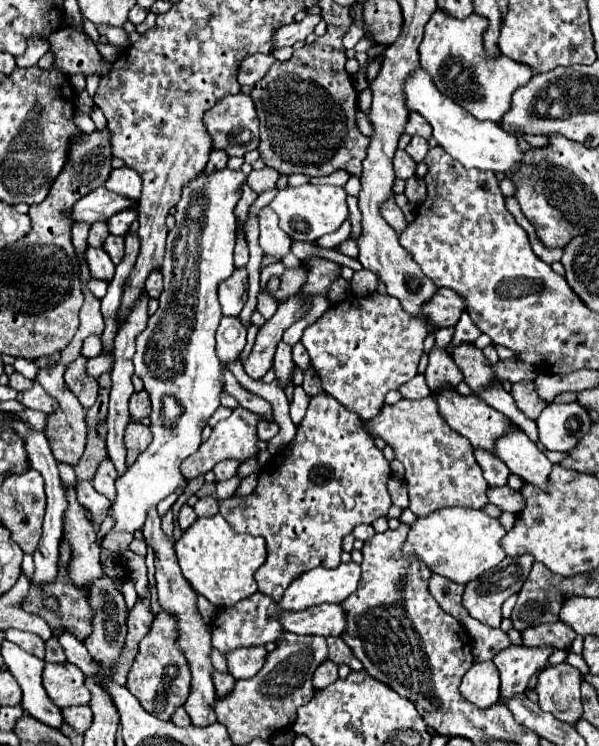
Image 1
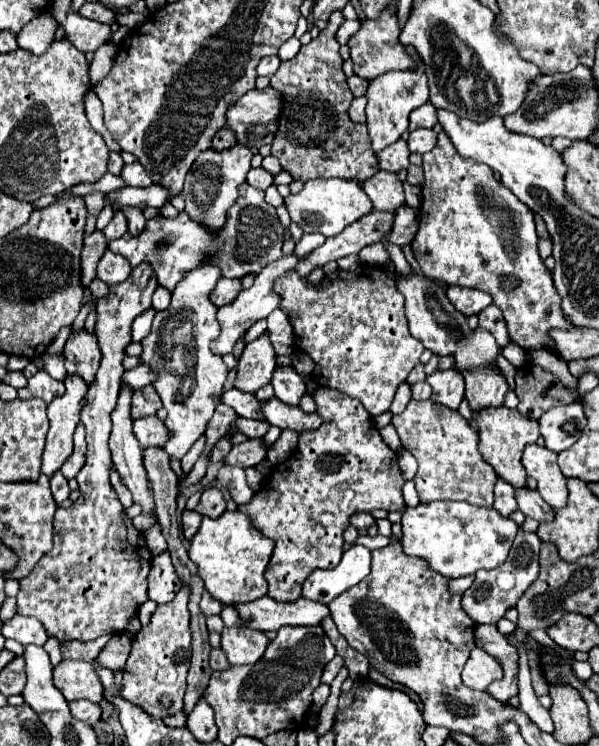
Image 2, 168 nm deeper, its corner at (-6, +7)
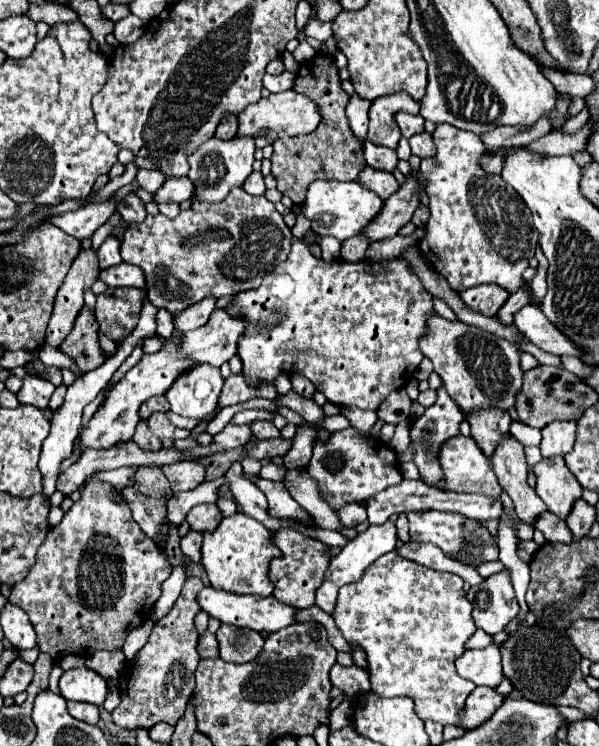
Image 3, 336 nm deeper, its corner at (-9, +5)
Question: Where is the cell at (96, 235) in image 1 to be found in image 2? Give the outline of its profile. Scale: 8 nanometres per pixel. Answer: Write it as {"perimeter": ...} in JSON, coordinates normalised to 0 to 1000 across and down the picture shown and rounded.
{"perimeter":[[[167,310],[144,315],[137,345],[134,345],[134,355],[137,355],[134,379],[137,379],[137,385],[147,385],[160,374],[160,355],[164,355],[167,345],[174,342],[174,336],[177,336],[177,323]]]}

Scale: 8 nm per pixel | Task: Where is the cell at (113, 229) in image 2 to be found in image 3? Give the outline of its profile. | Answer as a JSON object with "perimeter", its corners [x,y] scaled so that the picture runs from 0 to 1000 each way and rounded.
{"perimeter":[[[182,315],[182,320],[172,323],[172,328],[165,331],[165,358],[179,361],[189,355],[199,355],[205,347],[199,342],[199,318],[195,315]]]}

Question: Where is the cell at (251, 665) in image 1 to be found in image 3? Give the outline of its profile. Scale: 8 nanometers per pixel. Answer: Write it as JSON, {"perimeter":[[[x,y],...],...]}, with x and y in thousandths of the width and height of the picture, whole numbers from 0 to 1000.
{"perimeter":[[[369,838],[362,846],[369,883],[379,889],[416,889],[439,870],[439,851],[406,840]]]}

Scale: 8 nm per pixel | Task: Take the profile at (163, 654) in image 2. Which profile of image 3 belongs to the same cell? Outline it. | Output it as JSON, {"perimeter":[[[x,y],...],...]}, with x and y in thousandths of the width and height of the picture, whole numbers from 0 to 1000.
{"perimeter":[[[316,773],[289,816],[259,835],[249,859],[229,873],[229,878],[219,886],[212,886],[199,908],[202,942],[185,956],[195,972],[212,977],[245,977],[269,966],[292,972],[299,961],[309,956],[309,948],[319,940],[326,924],[326,897],[336,886],[336,881],[329,881],[332,849],[326,843],[322,830],[336,819],[326,795],[332,795],[339,787],[342,784],[332,773]]]}

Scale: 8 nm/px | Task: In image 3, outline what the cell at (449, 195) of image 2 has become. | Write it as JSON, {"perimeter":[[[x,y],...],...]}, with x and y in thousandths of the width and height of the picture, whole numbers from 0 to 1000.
{"perimeter":[[[736,165],[730,168],[723,186],[730,194],[730,208],[706,213],[699,227],[713,240],[710,256],[720,283],[710,302],[710,318],[699,323],[703,339],[763,393],[806,379],[826,379],[846,387],[846,393],[860,393],[863,387],[876,385],[873,363],[883,358],[883,347],[893,342],[900,326],[900,312],[886,299],[886,283],[880,283],[880,275],[873,272],[873,267],[866,267],[863,256],[840,245],[833,235],[810,232],[800,224],[800,213],[810,208],[810,194],[800,181]]]}

